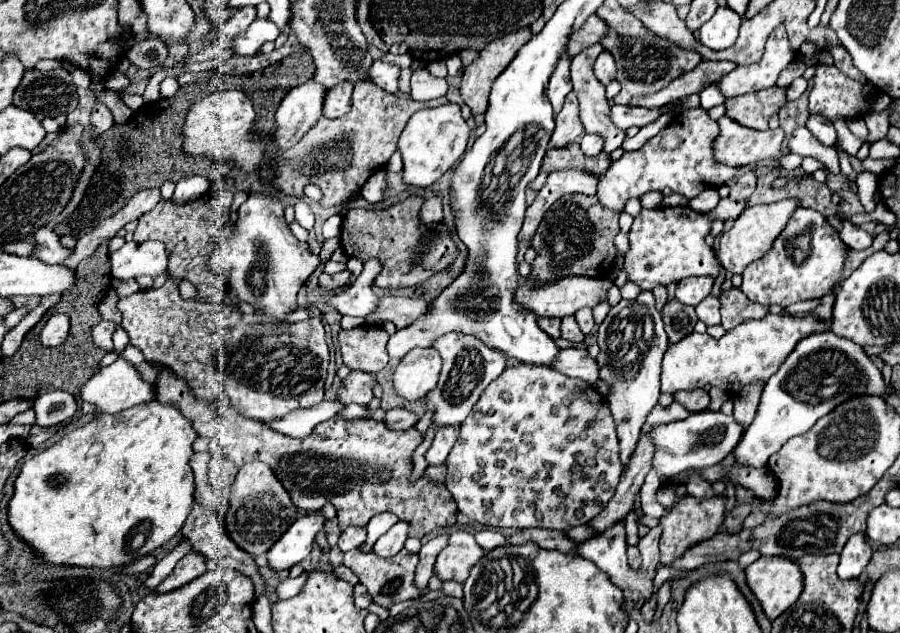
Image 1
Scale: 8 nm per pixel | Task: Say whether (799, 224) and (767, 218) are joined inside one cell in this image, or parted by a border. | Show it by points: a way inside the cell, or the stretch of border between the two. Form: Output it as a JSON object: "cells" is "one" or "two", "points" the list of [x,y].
{"cells":"two","points":[[772,247],[778,235],[782,234],[786,225],[790,222],[794,211],[801,206]]}

